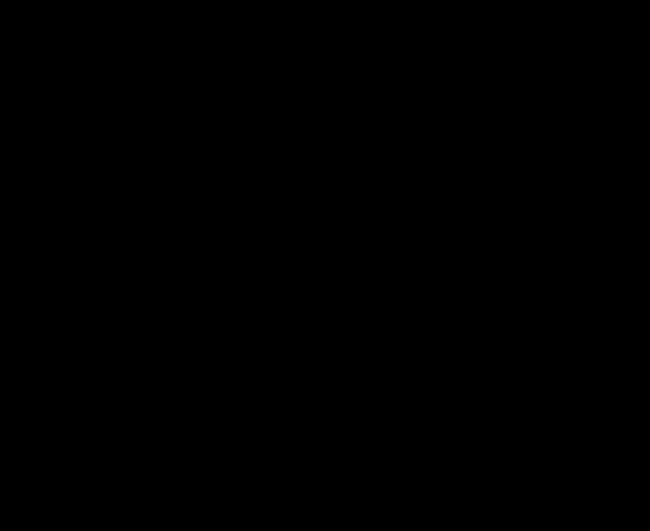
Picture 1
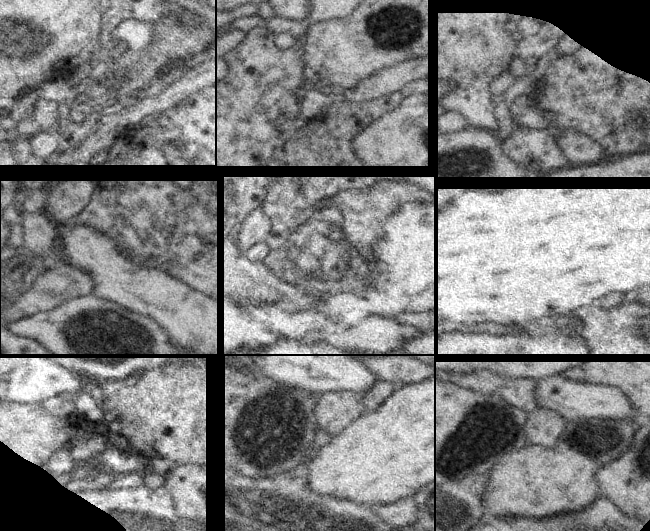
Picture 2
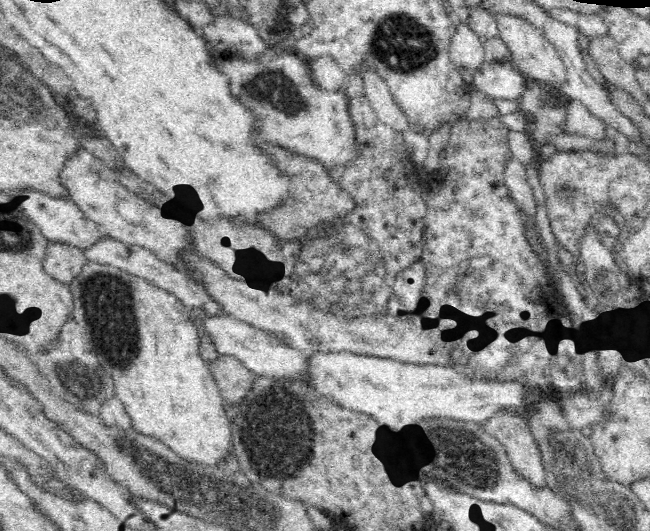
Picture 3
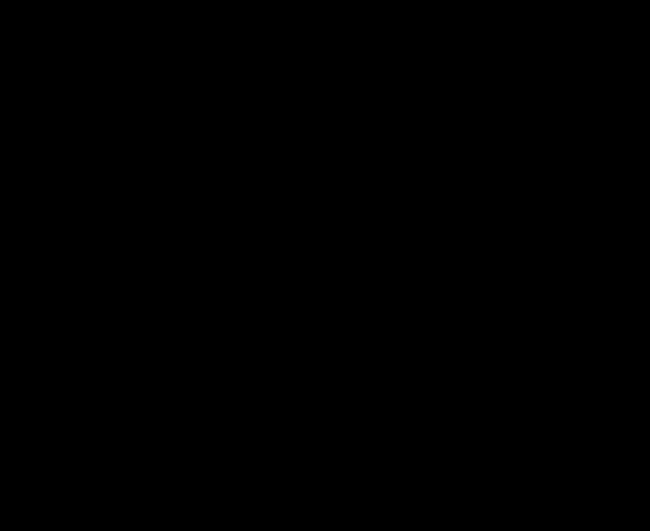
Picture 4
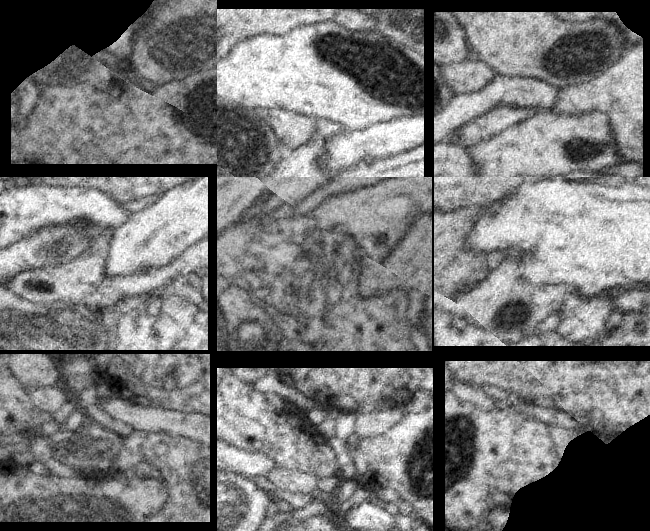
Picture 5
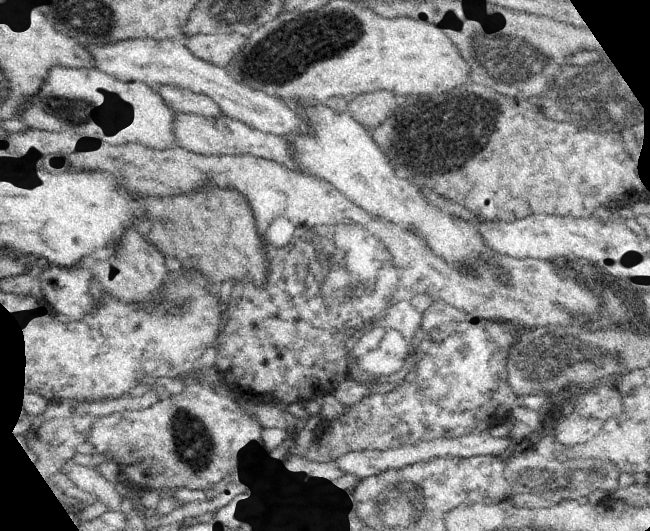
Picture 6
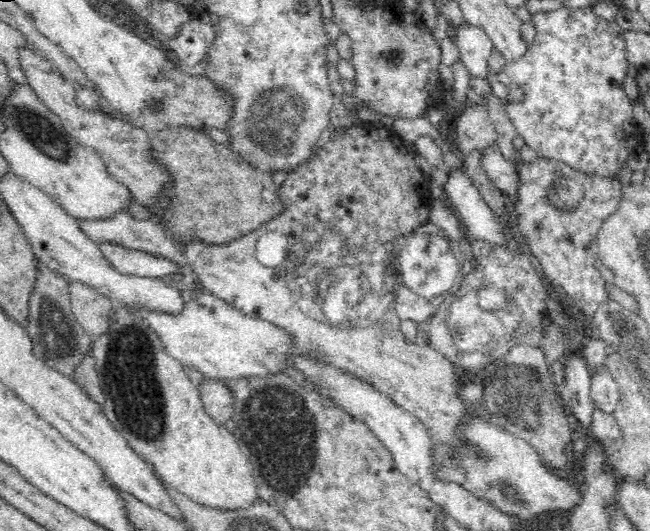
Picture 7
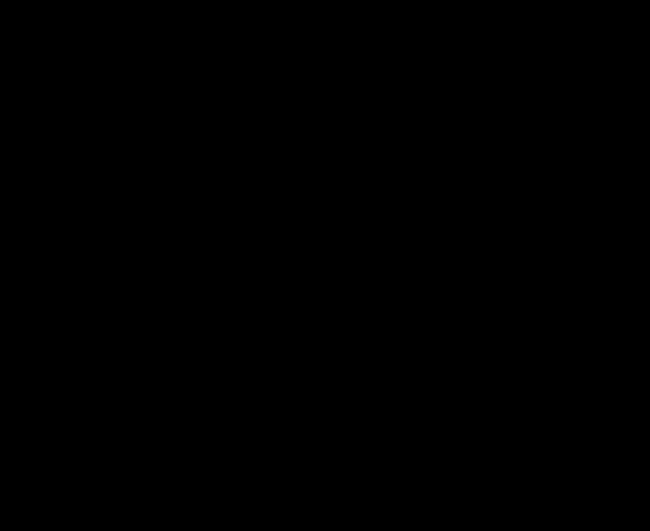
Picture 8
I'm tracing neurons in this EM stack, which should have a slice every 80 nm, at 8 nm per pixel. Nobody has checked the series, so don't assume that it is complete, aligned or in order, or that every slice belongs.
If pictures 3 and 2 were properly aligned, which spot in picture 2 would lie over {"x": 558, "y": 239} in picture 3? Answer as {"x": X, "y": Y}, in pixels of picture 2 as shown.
{"x": 154, "y": 89}

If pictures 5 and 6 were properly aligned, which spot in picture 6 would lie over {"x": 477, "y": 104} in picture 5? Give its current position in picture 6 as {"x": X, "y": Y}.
{"x": 188, "y": 75}

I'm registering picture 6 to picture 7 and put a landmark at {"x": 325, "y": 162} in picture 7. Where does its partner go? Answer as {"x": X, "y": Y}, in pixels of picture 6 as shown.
{"x": 240, "y": 325}

